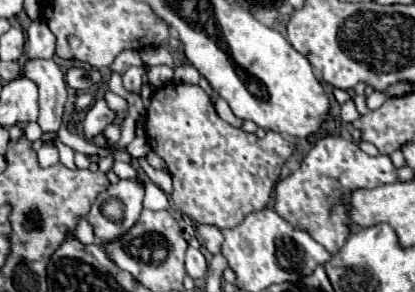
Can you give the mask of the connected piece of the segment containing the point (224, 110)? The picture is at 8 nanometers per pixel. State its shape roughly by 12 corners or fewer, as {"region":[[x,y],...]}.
{"region":[[223,98],[215,100],[215,110],[225,122],[241,126]]}

